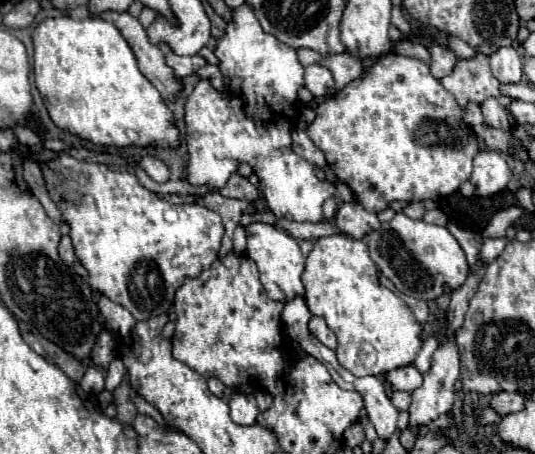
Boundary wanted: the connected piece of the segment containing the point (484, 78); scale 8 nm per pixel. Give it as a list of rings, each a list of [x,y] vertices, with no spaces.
[[[479,53],[475,59],[461,59],[455,71],[449,77],[441,79],[441,85],[449,93],[453,93],[453,97],[461,107],[463,103],[469,103],[469,101],[483,103],[483,99],[487,99],[489,95],[495,95],[503,107],[511,103],[509,97],[497,91],[499,81],[491,75],[487,55],[483,53]]]

